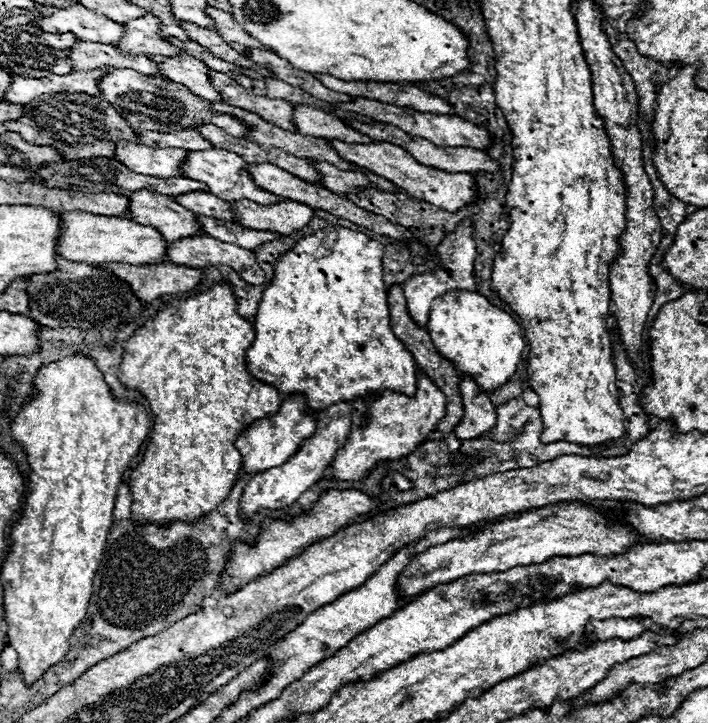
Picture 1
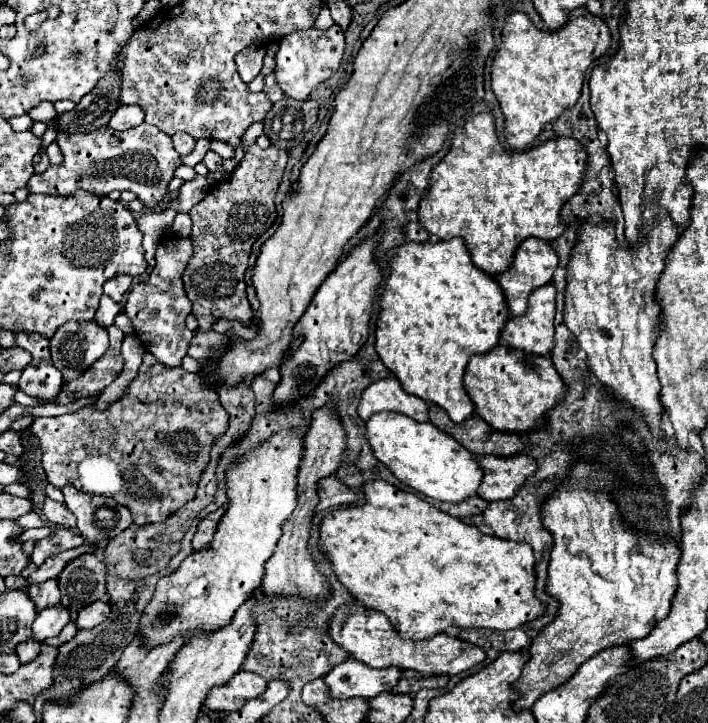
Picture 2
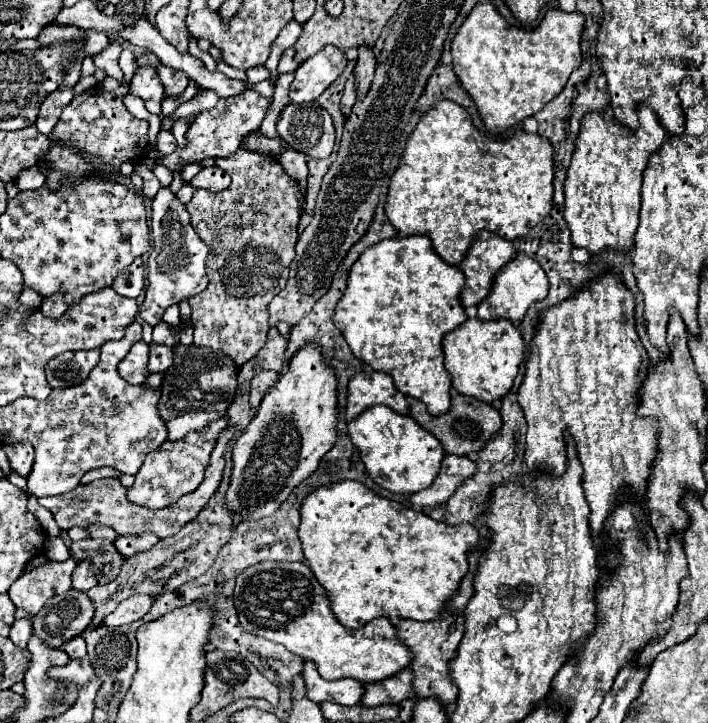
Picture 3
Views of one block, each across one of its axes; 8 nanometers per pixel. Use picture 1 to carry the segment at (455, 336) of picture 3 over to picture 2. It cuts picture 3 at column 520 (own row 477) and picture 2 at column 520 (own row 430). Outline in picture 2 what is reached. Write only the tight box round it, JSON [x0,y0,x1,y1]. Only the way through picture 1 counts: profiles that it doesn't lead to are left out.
[464,344,566,434]

